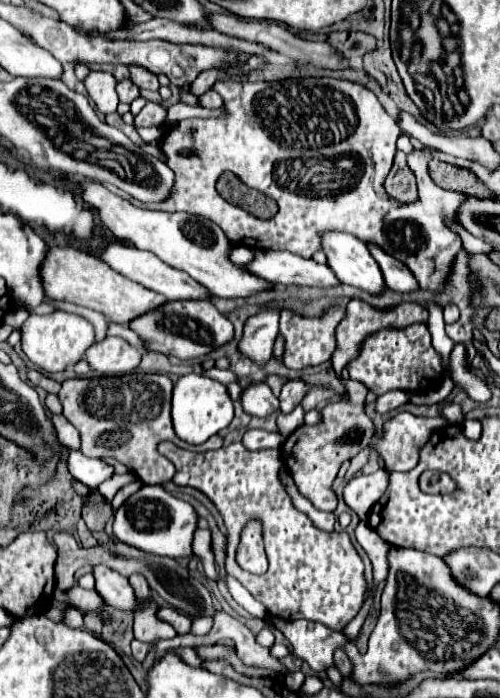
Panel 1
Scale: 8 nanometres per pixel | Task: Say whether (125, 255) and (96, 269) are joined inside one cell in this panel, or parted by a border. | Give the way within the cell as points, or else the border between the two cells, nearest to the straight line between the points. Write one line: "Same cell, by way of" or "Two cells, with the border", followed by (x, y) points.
Two cells, with the border (98, 255), (99, 259), (108, 263), (109, 267), (112, 267), (117, 273), (127, 276), (131, 281), (136, 281), (155, 293), (164, 295), (168, 302)

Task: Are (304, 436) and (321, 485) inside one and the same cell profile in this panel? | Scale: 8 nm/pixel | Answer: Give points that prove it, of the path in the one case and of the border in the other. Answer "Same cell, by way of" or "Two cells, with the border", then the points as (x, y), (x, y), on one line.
Same cell, by way of (318, 461)

